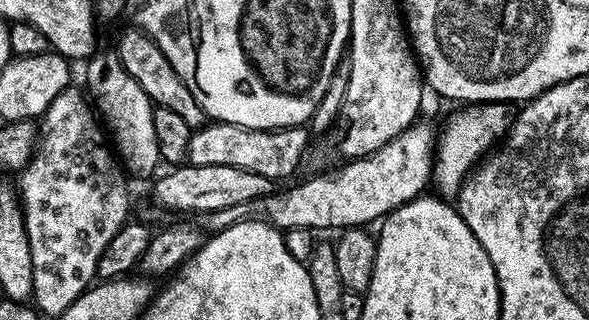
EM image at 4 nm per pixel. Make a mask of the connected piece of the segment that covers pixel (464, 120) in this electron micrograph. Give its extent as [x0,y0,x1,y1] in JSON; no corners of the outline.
[433,101,513,199]

